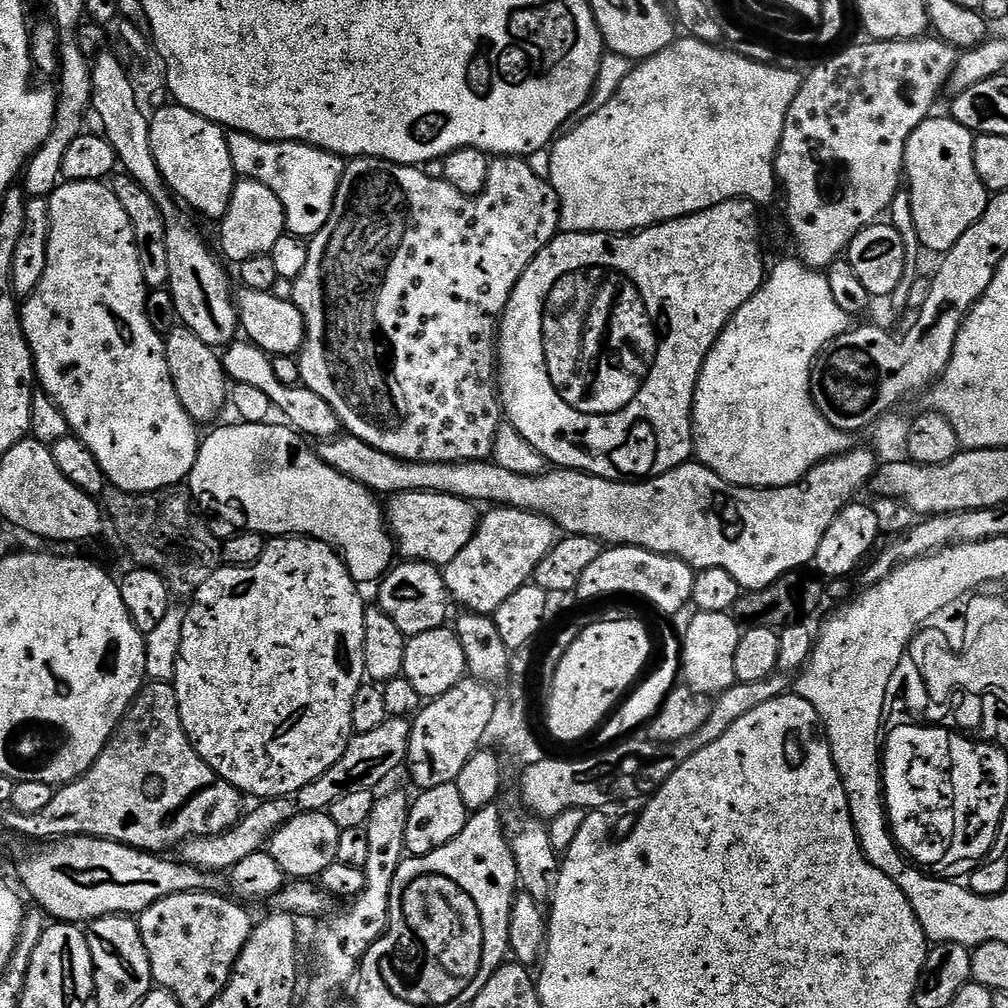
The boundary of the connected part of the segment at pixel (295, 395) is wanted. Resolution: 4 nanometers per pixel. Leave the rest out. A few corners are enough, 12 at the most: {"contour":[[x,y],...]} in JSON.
{"contour":[[251,342],[222,352],[229,381],[255,386],[305,438],[341,435],[338,414],[314,390],[274,375]]}

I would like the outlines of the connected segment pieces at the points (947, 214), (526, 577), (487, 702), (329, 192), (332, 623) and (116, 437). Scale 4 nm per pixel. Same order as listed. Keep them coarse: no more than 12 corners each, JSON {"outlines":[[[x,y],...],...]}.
{"outlines":[[[944,116],[904,151],[920,246],[937,254],[982,218],[990,193],[974,133]],[[492,506],[443,565],[449,597],[492,616],[556,544],[550,516]],[[465,678],[411,721],[417,789],[455,784],[498,703]],[[227,133],[237,177],[282,202],[291,235],[326,226],[346,160]],[[277,536],[191,597],[174,687],[245,797],[354,733],[361,585]],[[111,187],[47,197],[36,384],[129,494],[202,436]]]}

